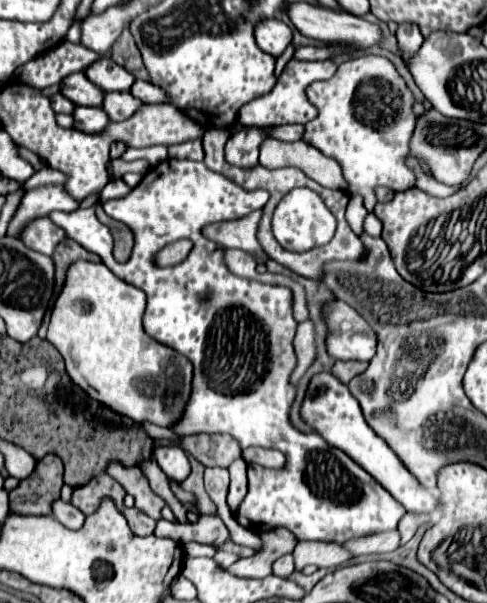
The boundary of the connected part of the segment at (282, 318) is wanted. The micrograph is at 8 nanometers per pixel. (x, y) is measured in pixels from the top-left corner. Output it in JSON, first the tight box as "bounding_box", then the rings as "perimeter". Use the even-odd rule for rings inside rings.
{"bounding_box":[50,158,406,544],"perimeter":[[[170,158],[154,168],[150,168],[142,182],[130,190],[128,196],[104,202],[104,212],[114,220],[124,222],[134,232],[134,250],[126,264],[114,262],[112,248],[114,238],[108,226],[100,224],[94,208],[78,208],[74,212],[54,212],[50,214],[52,222],[66,230],[68,238],[76,240],[90,252],[96,252],[108,268],[122,278],[124,282],[140,288],[148,296],[148,306],[144,314],[144,330],[148,336],[174,348],[176,352],[188,356],[194,364],[194,382],[192,396],[186,406],[186,414],[182,422],[174,428],[178,434],[230,434],[234,436],[242,450],[252,446],[276,448],[284,452],[286,466],[282,470],[262,468],[258,464],[248,464],[248,494],[236,510],[236,520],[246,522],[246,528],[256,530],[272,530],[286,528],[298,540],[320,540],[320,542],[336,542],[342,544],[354,536],[366,536],[378,532],[378,528],[396,528],[406,510],[386,492],[360,464],[356,464],[348,454],[330,446],[318,432],[300,432],[290,422],[290,408],[296,398],[296,386],[290,382],[290,374],[296,368],[296,352],[294,352],[294,296],[286,286],[264,284],[258,280],[236,276],[228,270],[224,262],[226,248],[218,242],[208,240],[202,234],[202,228],[214,222],[236,220],[252,210],[264,208],[270,194],[268,190],[244,190],[234,180],[212,172],[204,162],[194,160],[178,160]],[[180,238],[192,240],[194,248],[182,264],[160,268],[156,264],[156,254],[170,242]]]}

